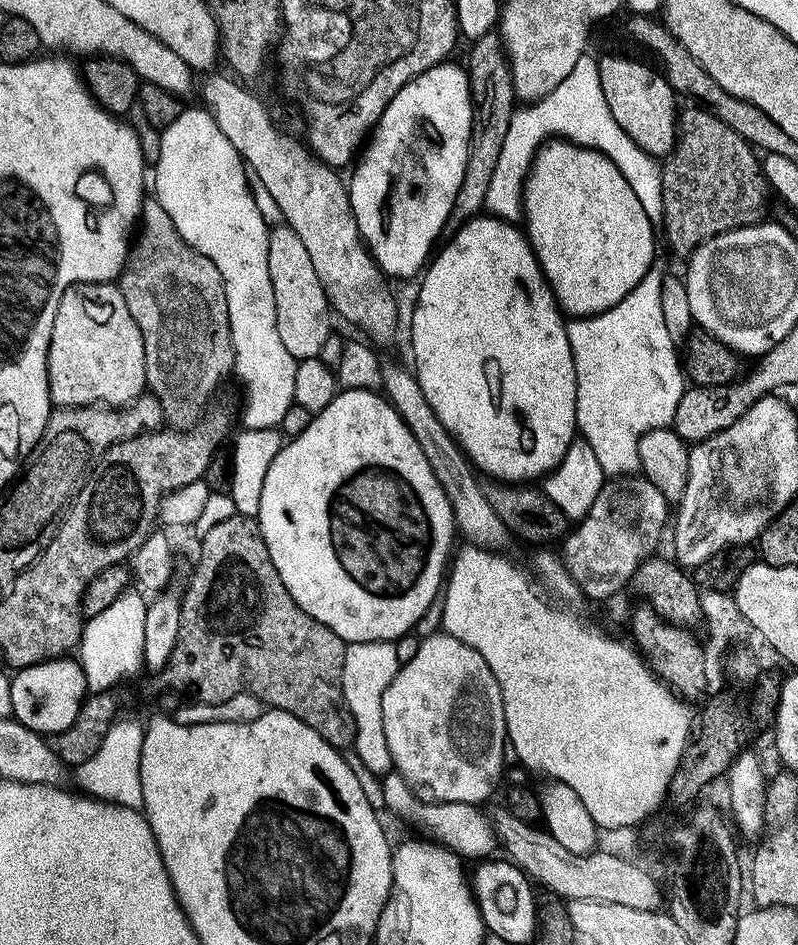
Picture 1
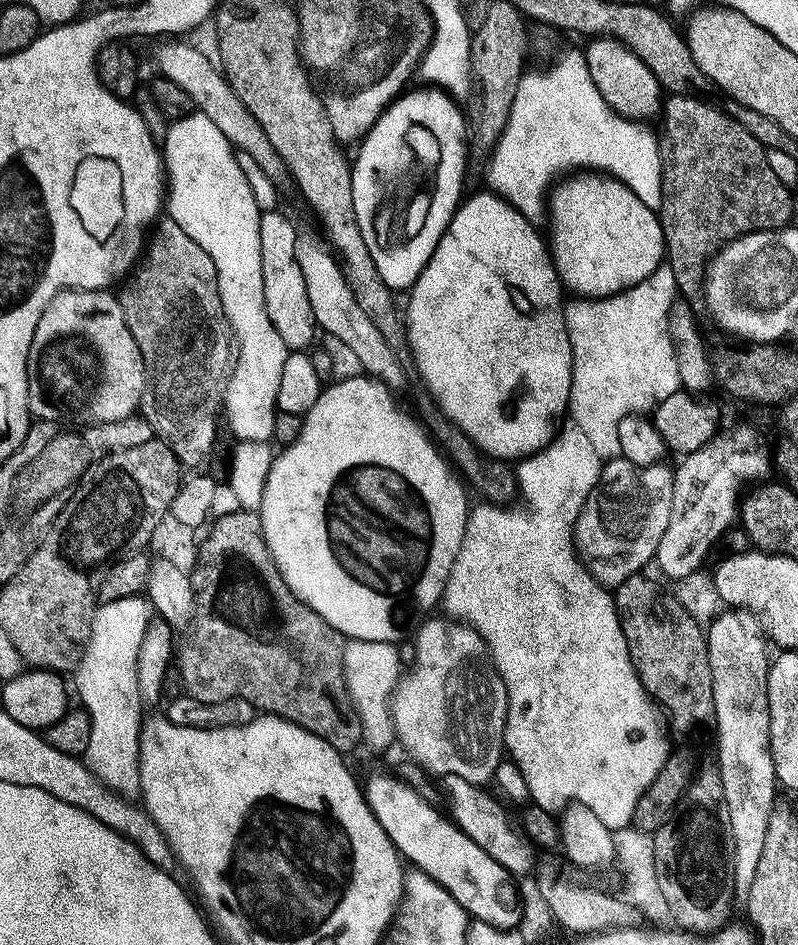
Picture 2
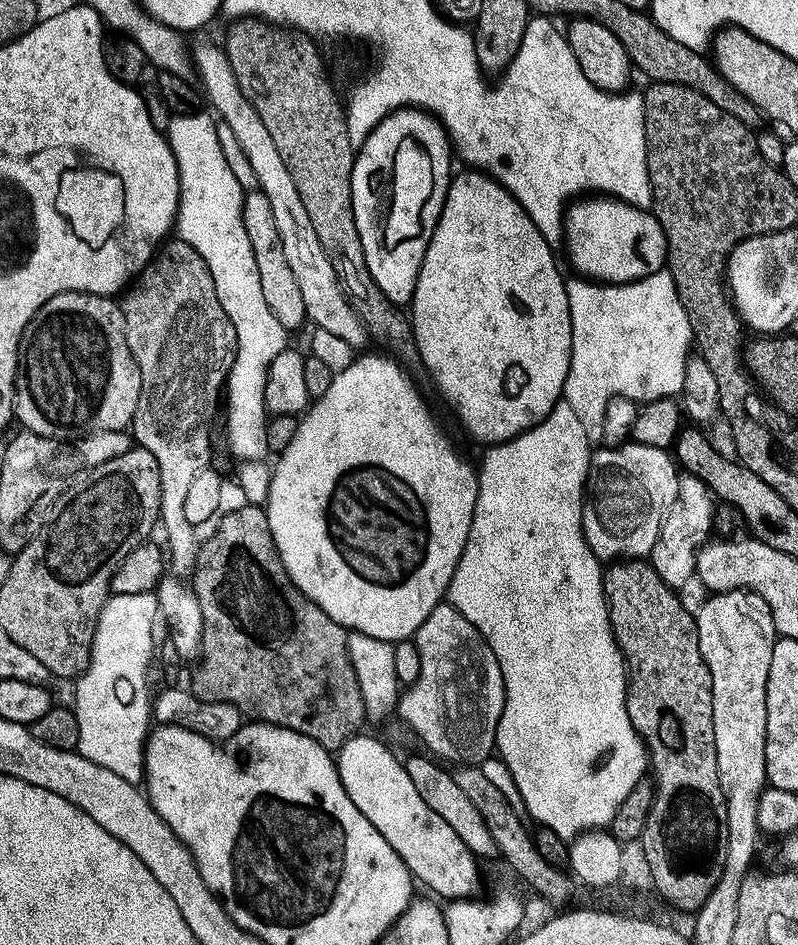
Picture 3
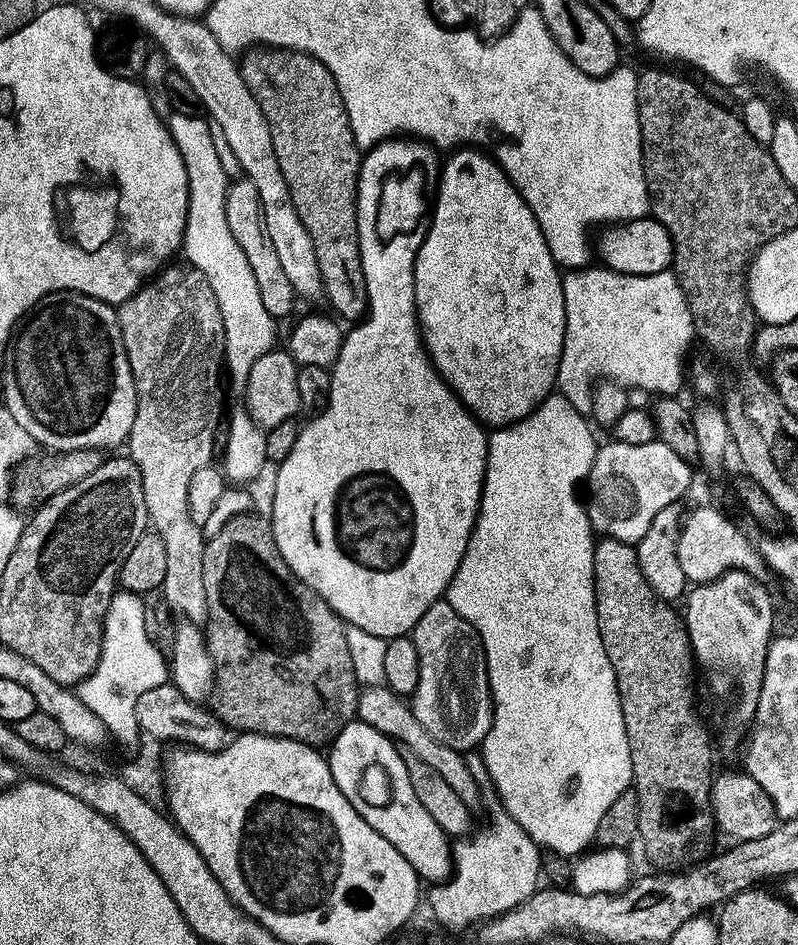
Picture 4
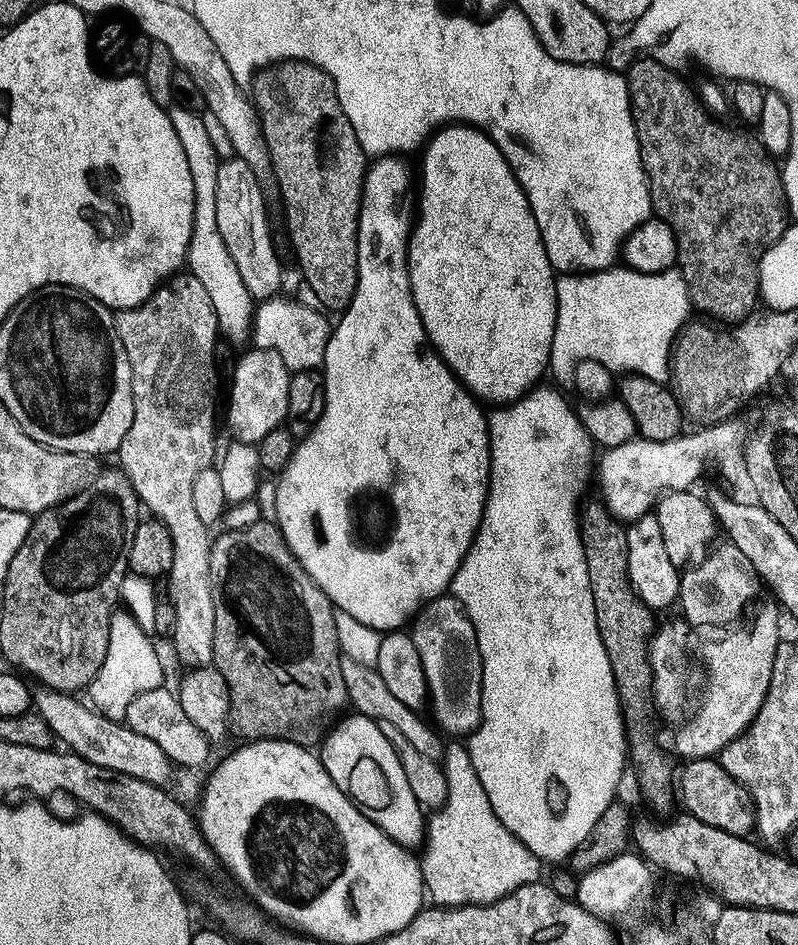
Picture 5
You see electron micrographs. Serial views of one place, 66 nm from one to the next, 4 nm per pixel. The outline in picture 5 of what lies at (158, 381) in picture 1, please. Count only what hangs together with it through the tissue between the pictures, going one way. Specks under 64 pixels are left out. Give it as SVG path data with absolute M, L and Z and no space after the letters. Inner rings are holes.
M177 274L167 282L160 285L152 297L142 302L136 308L125 308L117 311L120 317L120 328L118 338L122 338L122 350L126 350L126 358L130 358L130 374L132 375L132 401L134 402L134 418L130 422L130 430L126 430L126 438L122 438L118 453L119 467L130 478L130 482L136 491L136 497L140 499L141 505L148 508L155 519L164 524L169 531L170 541L173 542L173 561L166 575L168 582L168 596L172 599L172 616L176 619L176 625L172 628L172 640L176 643L176 652L188 663L188 666L208 666L212 664L212 651L214 650L214 594L210 582L210 554L212 553L213 537L208 536L209 525L203 524L194 510L194 478L213 463L212 451L216 444L216 338L221 335L218 318L216 317L214 304L210 302L209 294L202 286L198 278L190 274Z

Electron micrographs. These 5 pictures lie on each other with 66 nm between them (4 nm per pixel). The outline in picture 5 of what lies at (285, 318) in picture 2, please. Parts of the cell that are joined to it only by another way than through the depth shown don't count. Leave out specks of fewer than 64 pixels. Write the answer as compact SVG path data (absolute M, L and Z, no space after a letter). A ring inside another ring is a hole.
M225 160L218 170L218 194L214 198L214 214L218 214L218 234L238 266L246 290L256 302L273 299L284 280L284 268L280 265L280 256L276 253L276 244L272 241L272 228L268 225L268 208L264 205L262 182L246 166L246 162Z

